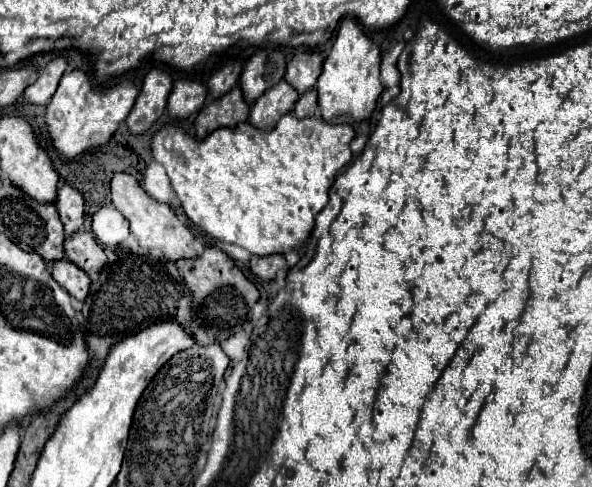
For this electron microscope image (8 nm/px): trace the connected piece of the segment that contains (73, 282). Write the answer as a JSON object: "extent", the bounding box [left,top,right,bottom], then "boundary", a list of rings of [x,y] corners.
{"extent":[53,260,91,302],"boundary":[[[61,260],[61,262],[53,262],[53,278],[79,302],[83,302],[89,294],[89,286],[91,286],[91,278],[77,268],[75,264],[71,264],[69,260]]]}

